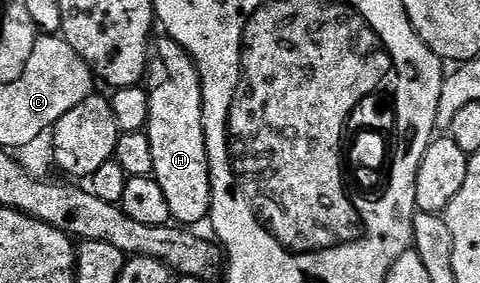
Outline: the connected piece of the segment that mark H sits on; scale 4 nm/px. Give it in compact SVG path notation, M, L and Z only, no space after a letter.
M162 38L162 41L157 41L156 44L156 56L162 59L162 68L166 71L166 77L158 84L158 89L153 89L150 92L150 121L145 126L145 133L150 137L152 142L152 162L154 163L154 179L157 180L160 190L164 190L164 198L168 198L168 210L170 211L171 217L179 225L182 226L198 226L198 224L207 219L210 214L210 163L208 162L208 154L206 153L206 135L204 134L204 122L202 121L202 79L198 73L198 67L194 65L194 60L189 54L183 50L175 40L169 38Z

